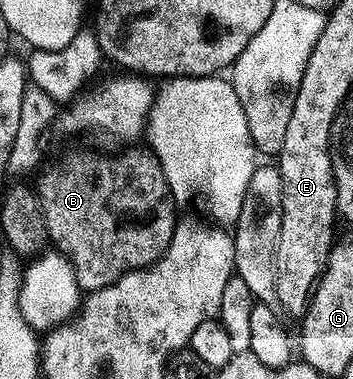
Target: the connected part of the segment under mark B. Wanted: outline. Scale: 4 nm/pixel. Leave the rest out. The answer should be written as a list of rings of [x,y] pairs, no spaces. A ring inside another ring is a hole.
[[[137,147],[121,151],[118,155],[100,155],[97,151],[69,151],[43,171],[36,176],[35,194],[45,214],[49,241],[73,266],[77,285],[82,292],[98,291],[128,271],[150,267],[157,262],[167,245],[171,245],[179,212],[173,208],[175,200],[169,192],[167,177],[163,177],[163,169],[152,151],[140,151]]]

